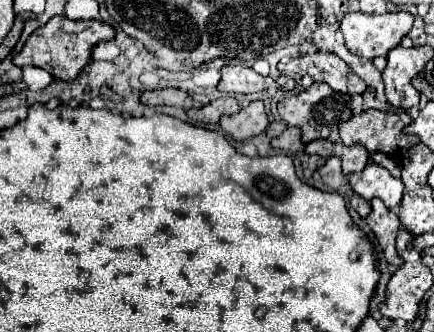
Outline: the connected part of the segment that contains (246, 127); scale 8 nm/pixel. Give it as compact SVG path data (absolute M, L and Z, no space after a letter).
M253 101L235 115L223 115L219 125L233 139L245 141L249 137L255 137L255 135L263 133L269 125L269 117L265 113L263 101Z

